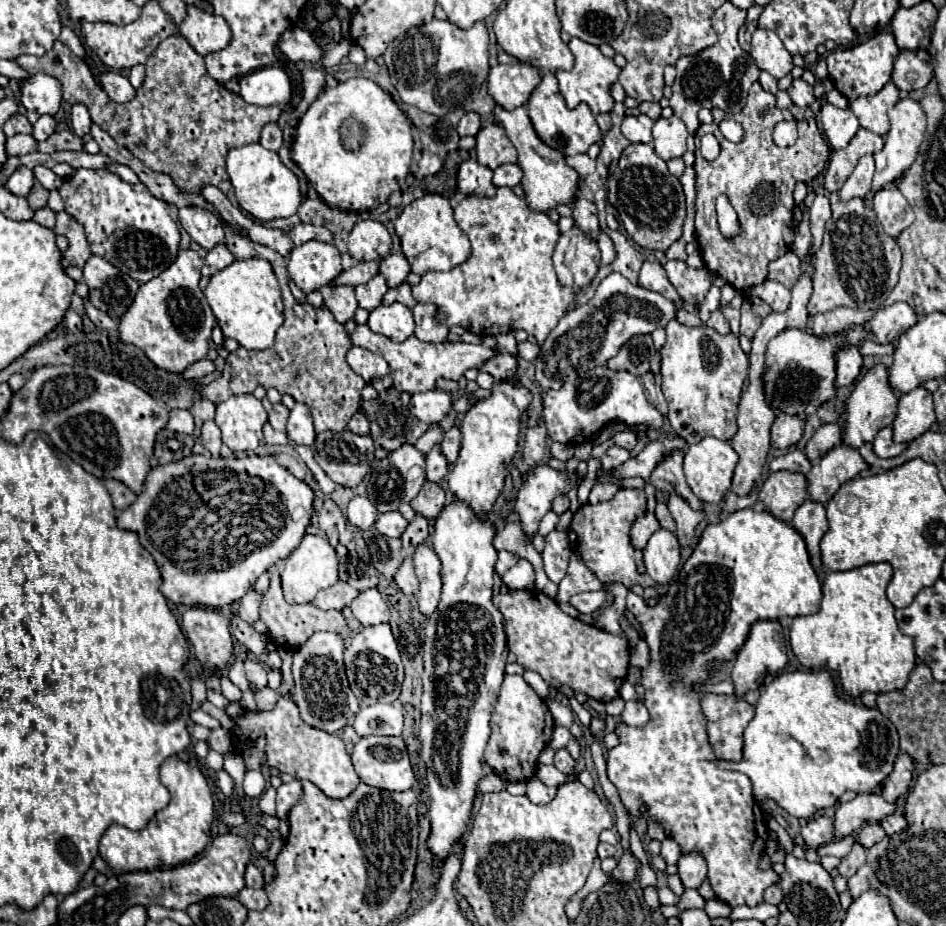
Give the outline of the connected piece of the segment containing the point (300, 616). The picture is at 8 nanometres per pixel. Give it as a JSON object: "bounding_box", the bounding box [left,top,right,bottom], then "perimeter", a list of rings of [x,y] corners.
{"bounding_box":[259,566,351,650],"perimeter":[[[271,566],[267,572],[271,574],[271,586],[263,594],[259,618],[265,622],[267,634],[277,646],[287,648],[287,650],[297,650],[301,644],[305,644],[305,640],[309,640],[309,636],[313,636],[319,630],[337,632],[337,634],[341,634],[341,638],[345,642],[351,638],[351,628],[347,626],[347,620],[339,610],[321,610],[315,604],[287,604],[283,598],[283,592],[281,592],[281,580],[279,580],[277,566]]]}

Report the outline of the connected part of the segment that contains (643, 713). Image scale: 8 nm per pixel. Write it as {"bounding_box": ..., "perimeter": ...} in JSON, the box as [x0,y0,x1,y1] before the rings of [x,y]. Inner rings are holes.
{"bounding_box":[621,704,649,728],"perimeter":[[[627,704],[621,718],[625,724],[629,724],[633,728],[641,728],[649,722],[649,712],[643,704]]]}

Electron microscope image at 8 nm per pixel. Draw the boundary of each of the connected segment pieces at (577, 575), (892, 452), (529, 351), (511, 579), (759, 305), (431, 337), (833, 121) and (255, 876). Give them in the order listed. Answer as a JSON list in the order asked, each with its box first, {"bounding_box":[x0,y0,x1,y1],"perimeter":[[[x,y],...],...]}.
[{"bounding_box":[557,552,603,602],"perimeter":[[[573,552],[567,568],[566,576],[558,585],[557,602],[569,602],[571,596],[591,590],[601,590],[603,584],[599,578],[583,564],[577,552]]]},{"bounding_box":[873,426,907,458],"perimeter":[[[887,426],[887,428],[881,428],[873,440],[873,450],[879,458],[895,458],[895,456],[901,456],[901,452],[905,452],[907,444],[897,444],[893,442],[893,430]]]},{"bounding_box":[517,342,541,360],"perimeter":[[[519,342],[517,348],[519,348],[519,356],[525,360],[535,360],[541,350],[539,344],[531,344],[531,342]]]},{"bounding_box":[503,558,535,590],"perimeter":[[[519,558],[517,564],[507,570],[507,574],[503,576],[503,582],[513,588],[513,590],[533,590],[535,588],[535,574],[533,574],[533,566],[529,560]]]},{"bounding_box":[741,296,771,338],"perimeter":[[[745,296],[741,306],[741,334],[751,338],[765,320],[765,316],[769,314],[771,314],[769,304],[765,304],[759,296]]]},{"bounding_box":[411,304,449,342],"perimeter":[[[415,304],[411,310],[415,316],[415,336],[425,342],[445,342],[449,328],[443,314],[433,304]]]},{"bounding_box":[821,104,859,150],"perimeter":[[[823,104],[823,108],[821,108],[821,126],[823,126],[823,134],[833,150],[845,148],[849,144],[849,140],[855,136],[855,132],[859,130],[859,122],[851,110],[847,110],[847,108],[841,110],[831,104]]]},{"bounding_box":[245,864,265,888],"perimeter":[[[249,864],[247,866],[247,872],[245,872],[245,882],[249,888],[263,888],[265,886],[265,880],[263,880],[263,874],[253,866]]]}]

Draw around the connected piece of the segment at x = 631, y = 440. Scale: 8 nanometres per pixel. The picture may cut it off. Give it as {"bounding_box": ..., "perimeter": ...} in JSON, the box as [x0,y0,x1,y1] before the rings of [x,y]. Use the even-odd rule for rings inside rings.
{"bounding_box":[611,432,637,450],"perimeter":[[[619,432],[619,434],[615,434],[611,440],[613,440],[613,444],[615,444],[615,446],[621,446],[621,448],[631,450],[631,448],[635,448],[637,436],[635,436],[633,432]]]}

